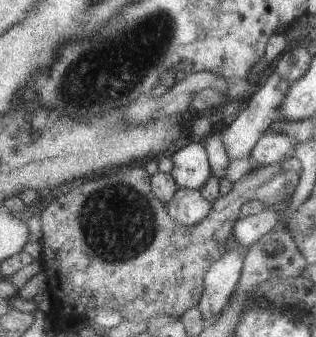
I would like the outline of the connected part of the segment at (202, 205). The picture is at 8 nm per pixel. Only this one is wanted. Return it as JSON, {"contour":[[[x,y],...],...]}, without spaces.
{"contour":[[[179,188],[170,202],[164,204],[166,213],[174,222],[182,226],[196,226],[204,220],[212,208],[208,200],[202,198],[199,190]]]}

